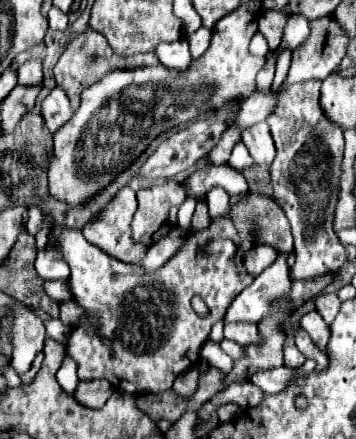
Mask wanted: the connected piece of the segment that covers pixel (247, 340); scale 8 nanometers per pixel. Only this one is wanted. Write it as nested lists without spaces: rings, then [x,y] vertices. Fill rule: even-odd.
[[[226,323],[224,327],[224,337],[236,341],[238,345],[250,345],[258,343],[258,329],[254,323]]]

